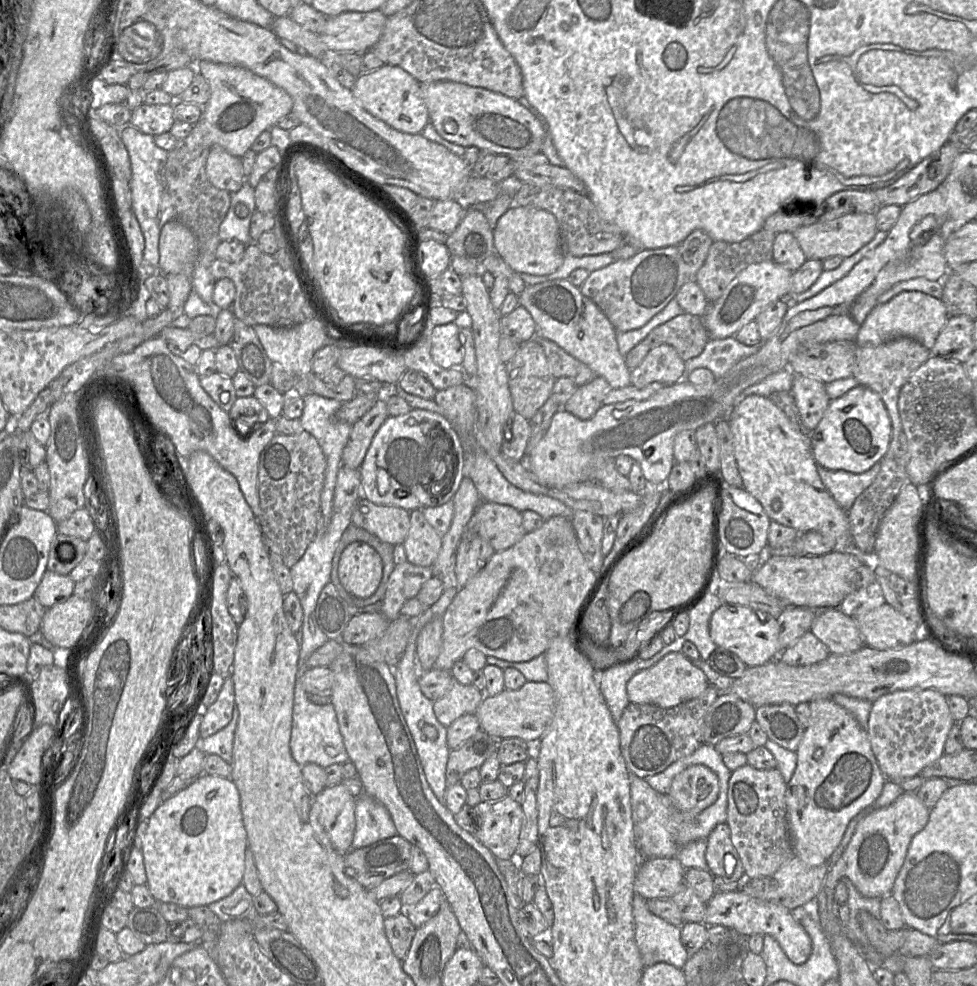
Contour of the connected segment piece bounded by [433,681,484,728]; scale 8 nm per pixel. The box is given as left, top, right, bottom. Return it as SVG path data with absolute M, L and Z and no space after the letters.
M454 681L449 692L434 702L434 713L438 721L449 727L464 714L474 714L484 698L484 693L471 685L462 685Z

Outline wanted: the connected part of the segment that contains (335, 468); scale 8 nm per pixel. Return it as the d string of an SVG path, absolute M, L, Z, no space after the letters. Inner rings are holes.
M317 394L306 395L303 397L303 412L299 418L303 430L311 434L317 440L326 459L327 466L320 498L320 510L324 518L325 528L328 527L334 513L333 496L337 475L341 467L342 452L352 430L351 424L338 421L336 418L336 412L343 403L344 402L336 399L325 398Z

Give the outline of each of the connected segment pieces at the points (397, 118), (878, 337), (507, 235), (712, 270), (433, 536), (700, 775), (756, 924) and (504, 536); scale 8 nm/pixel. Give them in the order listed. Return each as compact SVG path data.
M384 64L374 71L361 73L356 78L352 93L367 112L400 132L420 134L429 123L421 83L399 66Z
M901 292L887 303L877 304L871 310L862 323L854 343L857 347L875 347L897 337L908 337L931 350L948 317L941 299L922 292Z
M524 206L509 208L498 219L493 233L495 252L518 274L548 275L558 270L565 259L558 221L547 210Z
M761 229L739 242L714 241L705 262L697 271L694 280L709 303L716 301L728 284L747 266L755 263L772 261L773 242L776 234Z
M421 510L410 511L410 528L404 541L407 561L432 567L442 546L442 536L429 524Z
M696 764L674 778L668 796L683 813L697 816L717 800L719 790L717 775L708 767Z
M740 889L715 893L706 903L703 923L706 926L722 925L745 936L770 935L777 940L790 961L796 965L805 963L812 951L810 936L790 910L780 904L754 898Z
M489 501L479 504L467 529L485 538L495 551L512 547L526 534L521 512L512 506Z

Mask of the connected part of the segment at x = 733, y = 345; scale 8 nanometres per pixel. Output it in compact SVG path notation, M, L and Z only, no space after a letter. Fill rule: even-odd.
M734 337L709 339L700 355L685 362L683 379L698 368L710 370L718 379L737 362L755 354L758 349L759 346L746 346Z

